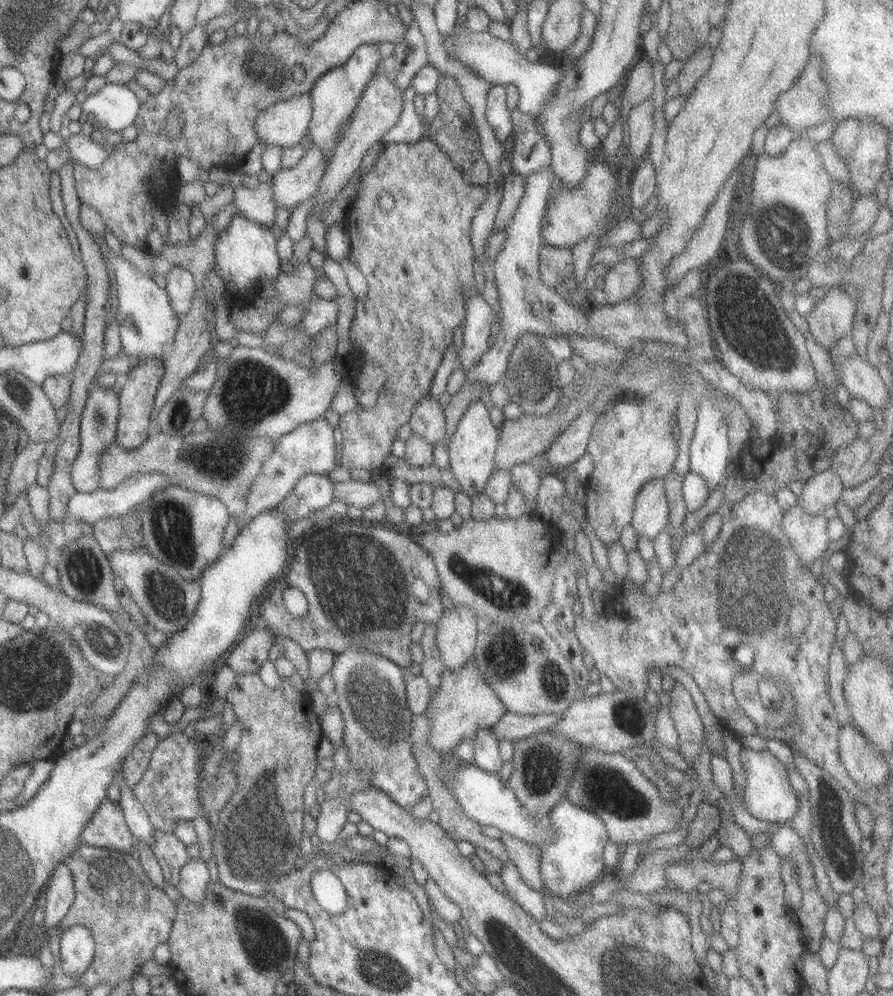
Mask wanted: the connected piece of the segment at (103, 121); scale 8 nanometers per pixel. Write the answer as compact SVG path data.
M105 83L105 86L85 95L75 111L93 114L93 120L108 133L121 132L136 117L140 102L126 85Z

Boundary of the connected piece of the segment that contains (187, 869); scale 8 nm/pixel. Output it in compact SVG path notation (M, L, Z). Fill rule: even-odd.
M189 858L179 869L177 891L181 898L191 905L201 905L205 901L205 886L210 882L205 862L199 858Z

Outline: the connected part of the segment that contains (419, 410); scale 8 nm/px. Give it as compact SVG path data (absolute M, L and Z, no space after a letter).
M419 398L407 423L413 435L423 439L431 447L443 446L445 441L444 415L436 399Z

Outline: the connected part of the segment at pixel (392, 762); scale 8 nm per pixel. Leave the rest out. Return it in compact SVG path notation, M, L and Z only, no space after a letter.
M346 647L343 652L334 654L333 667L328 674L335 685L332 702L339 709L343 719L342 744L347 749L350 764L371 775L372 786L384 792L395 804L409 809L427 794L427 789L411 754L408 734L409 721L413 714L407 710L405 702L404 670L372 652L368 654Z

